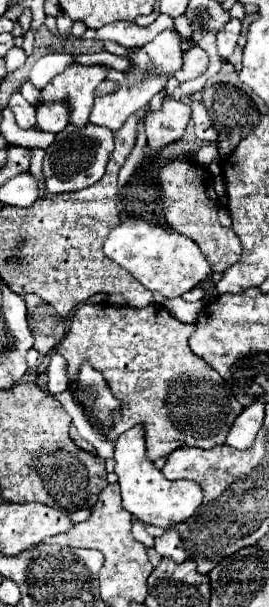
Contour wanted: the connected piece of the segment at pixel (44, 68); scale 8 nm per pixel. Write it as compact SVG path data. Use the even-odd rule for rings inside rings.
M51 54L51 56L43 56L31 70L29 82L35 88L45 88L53 76L57 76L59 72L63 72L65 68L77 64L77 56L75 54Z

